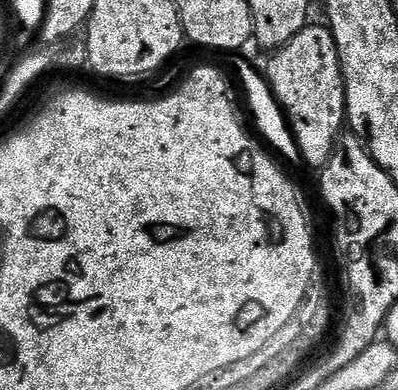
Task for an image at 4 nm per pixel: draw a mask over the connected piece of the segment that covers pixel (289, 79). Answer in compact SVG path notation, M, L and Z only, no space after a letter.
M322 26L303 27L301 33L293 37L293 41L289 41L268 58L271 60L267 63L267 71L265 70L266 81L271 86L279 106L283 108L283 113L287 116L287 126L290 127L292 135L295 136L295 143L299 146L300 160L315 169L322 169L330 161L335 141L340 138L347 117L347 94L343 88L343 70L339 64L337 45L330 26Z

